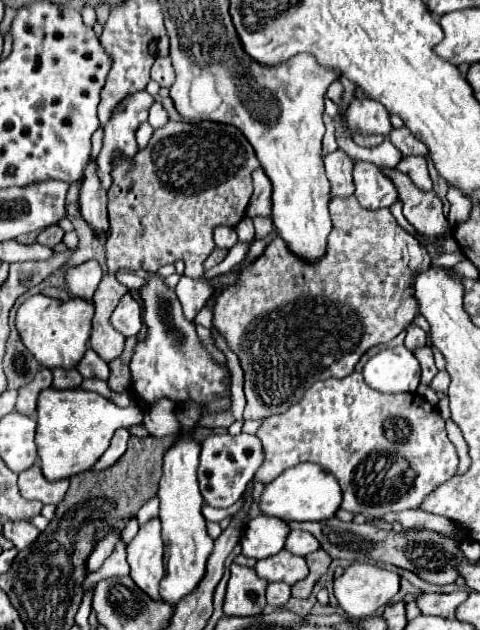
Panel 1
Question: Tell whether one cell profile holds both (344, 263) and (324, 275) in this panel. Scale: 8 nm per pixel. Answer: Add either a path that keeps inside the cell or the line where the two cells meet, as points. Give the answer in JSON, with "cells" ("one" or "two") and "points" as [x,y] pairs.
{"cells":"one","points":[[332,267]]}

